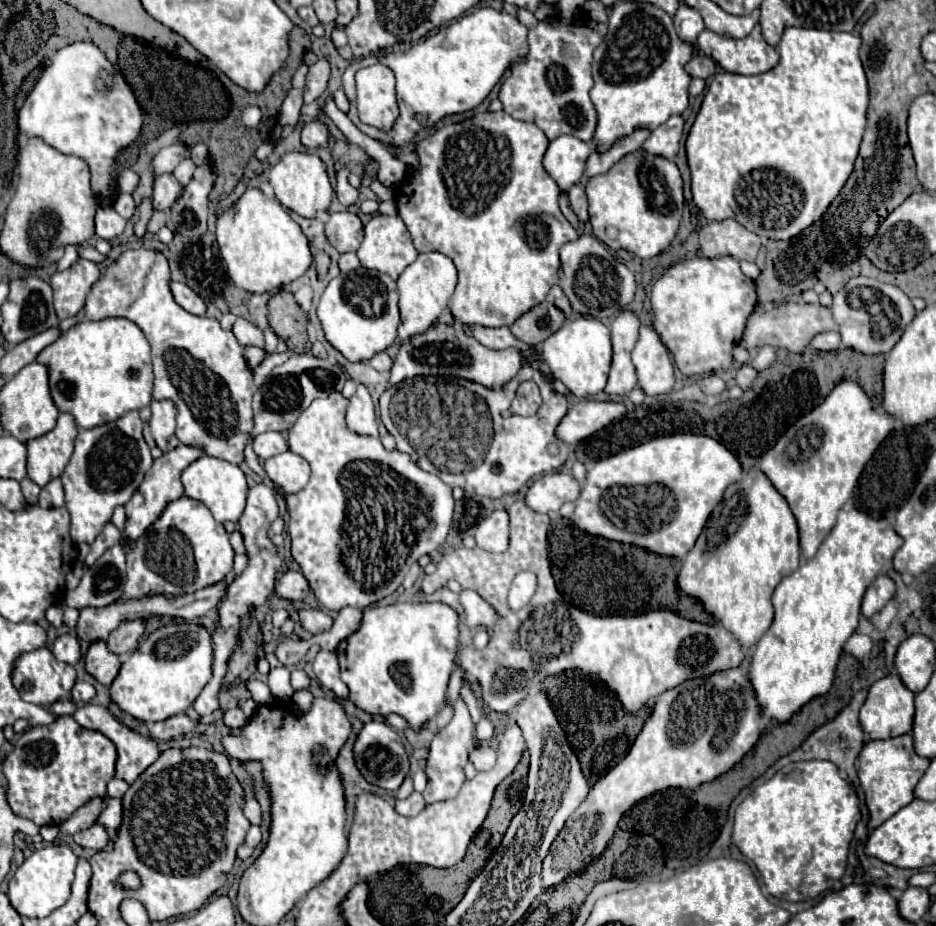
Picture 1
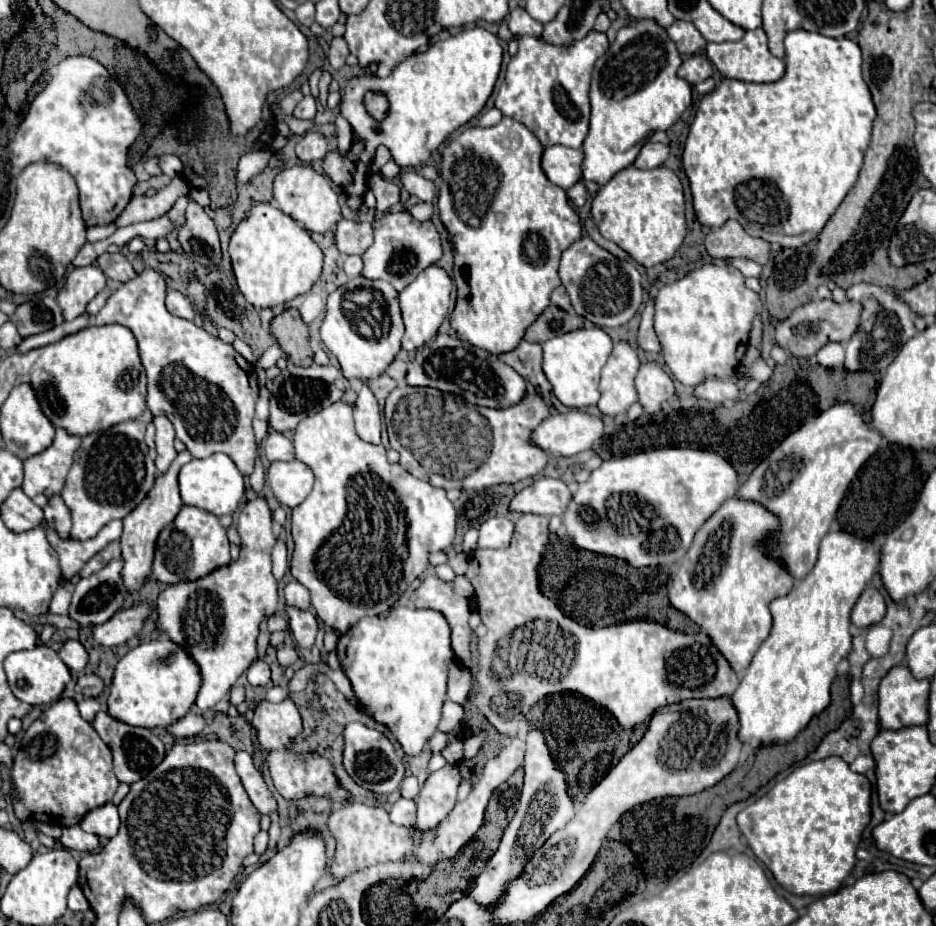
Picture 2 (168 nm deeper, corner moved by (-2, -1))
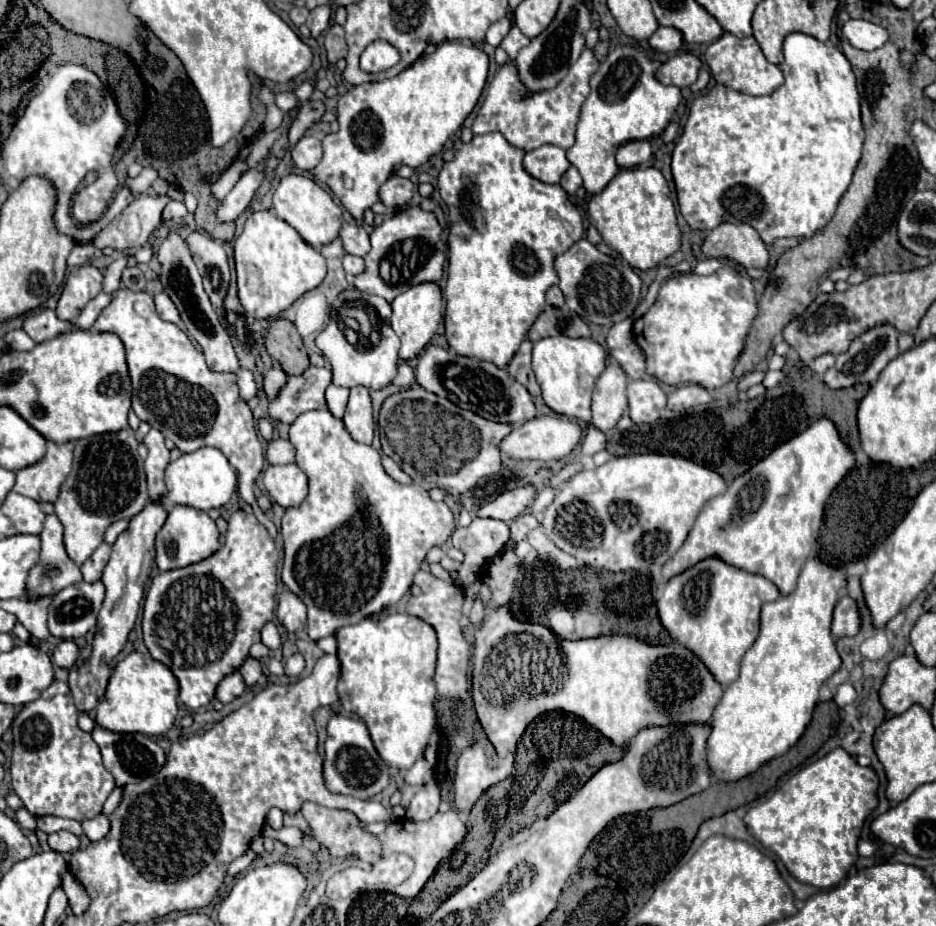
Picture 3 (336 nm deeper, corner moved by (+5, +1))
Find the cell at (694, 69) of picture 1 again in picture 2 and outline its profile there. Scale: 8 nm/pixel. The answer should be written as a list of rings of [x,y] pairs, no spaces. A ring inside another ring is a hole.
[[[694,54],[694,56],[686,58],[684,64],[678,68],[678,76],[688,80],[690,84],[698,84],[698,82],[712,76],[712,64],[710,64],[710,60],[706,56]]]

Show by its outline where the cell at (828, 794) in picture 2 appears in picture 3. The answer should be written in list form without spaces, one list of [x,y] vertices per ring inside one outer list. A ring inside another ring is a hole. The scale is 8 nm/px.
[[[835,748],[821,760],[793,774],[767,802],[753,806],[745,824],[753,836],[773,850],[787,870],[817,888],[837,886],[857,860],[857,840],[869,814],[877,808],[879,778],[871,766],[859,766],[849,752]]]

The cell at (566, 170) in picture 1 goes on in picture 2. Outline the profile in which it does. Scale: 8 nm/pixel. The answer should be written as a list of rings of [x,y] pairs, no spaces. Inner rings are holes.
[[[566,146],[544,148],[542,168],[548,180],[564,190],[570,190],[576,182],[582,180],[582,162],[584,162],[582,150],[574,150]]]

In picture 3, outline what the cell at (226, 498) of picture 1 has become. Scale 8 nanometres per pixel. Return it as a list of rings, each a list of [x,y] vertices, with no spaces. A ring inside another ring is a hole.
[[[199,448],[195,452],[183,454],[175,462],[171,462],[165,470],[165,486],[167,486],[167,502],[193,506],[197,510],[221,508],[229,502],[231,494],[237,490],[237,474],[229,460],[217,448]]]

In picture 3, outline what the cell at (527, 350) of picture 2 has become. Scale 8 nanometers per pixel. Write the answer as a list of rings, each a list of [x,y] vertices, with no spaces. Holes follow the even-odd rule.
[[[525,340],[525,342],[521,344],[521,348],[517,350],[517,354],[515,354],[513,360],[509,362],[507,372],[509,372],[519,384],[523,384],[523,386],[529,390],[531,396],[539,396],[541,390],[539,390],[539,384],[537,384],[535,374],[533,374],[533,370],[531,370],[531,346],[533,346],[533,344],[531,344],[529,340]]]

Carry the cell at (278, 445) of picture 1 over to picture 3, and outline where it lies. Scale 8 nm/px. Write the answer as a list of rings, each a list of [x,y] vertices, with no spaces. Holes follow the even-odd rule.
[[[273,438],[267,448],[269,464],[293,464],[295,462],[295,448],[289,440]]]

